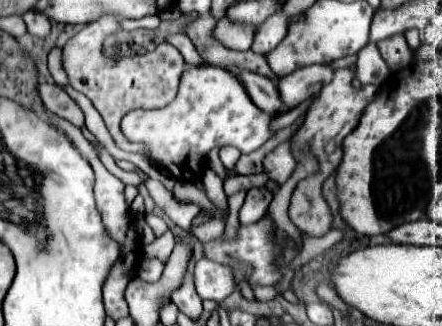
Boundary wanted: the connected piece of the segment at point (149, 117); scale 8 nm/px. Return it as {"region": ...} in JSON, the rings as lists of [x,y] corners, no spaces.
{"region":[[[201,66],[201,68],[189,68],[181,76],[177,98],[159,110],[131,110],[121,120],[121,132],[131,142],[143,142],[151,150],[149,158],[163,166],[165,170],[177,170],[177,176],[181,180],[201,178],[203,166],[207,160],[207,152],[213,146],[235,146],[241,150],[241,154],[249,154],[257,148],[261,148],[275,132],[271,130],[271,116],[263,110],[259,110],[251,98],[247,98],[247,92],[241,88],[241,82],[229,74],[227,70],[219,66]]]}

